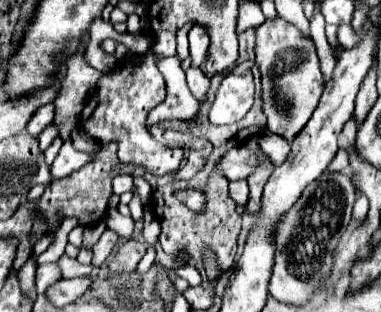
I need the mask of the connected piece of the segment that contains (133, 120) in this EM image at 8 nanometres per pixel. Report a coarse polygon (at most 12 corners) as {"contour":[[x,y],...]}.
{"contour":[[152,54],[104,74],[80,124],[124,164],[170,174],[182,148],[144,122],[166,96]]}

